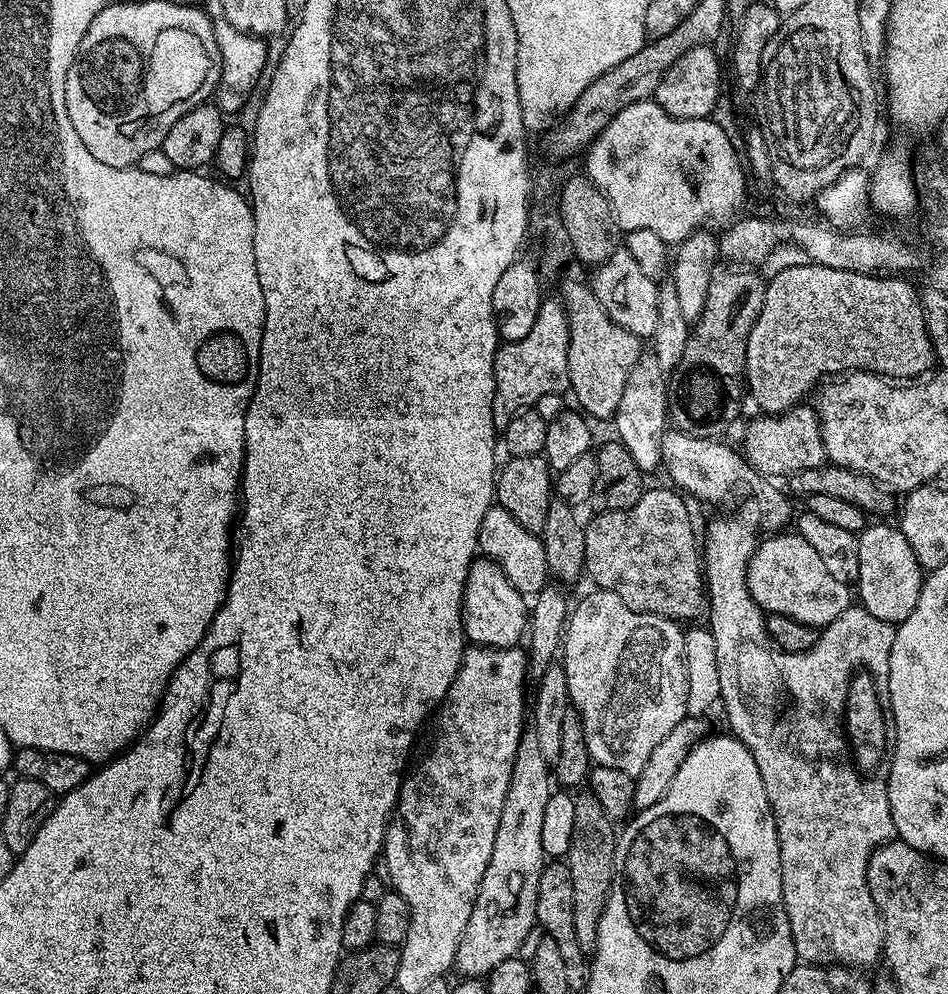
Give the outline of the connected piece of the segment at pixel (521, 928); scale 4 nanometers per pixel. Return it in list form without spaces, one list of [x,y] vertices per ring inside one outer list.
[[[525,730],[522,734],[522,738],[518,742],[518,754],[514,756],[514,770],[510,774],[510,786],[506,790],[506,802],[502,802],[502,818],[498,818],[498,834],[494,834],[494,854],[490,854],[490,862],[486,866],[486,874],[482,874],[482,882],[478,886],[478,894],[474,898],[474,910],[470,910],[470,922],[466,922],[466,930],[462,930],[462,938],[458,942],[458,950],[456,951],[456,963],[454,965],[455,971],[460,971],[459,974],[461,977],[464,978],[484,978],[487,977],[489,972],[494,970],[494,966],[500,965],[502,962],[506,962],[514,955],[517,955],[519,947],[522,946],[522,940],[526,938],[526,934],[530,933],[530,930],[534,927],[537,927],[536,922],[536,903],[538,902],[538,882],[542,878],[542,870],[544,869],[546,863],[546,857],[544,851],[542,850],[542,818],[546,815],[546,802],[550,799],[554,791],[554,784],[553,781],[550,779],[550,761],[546,758],[546,754],[542,754],[542,749],[538,747],[538,738],[531,730]]]

